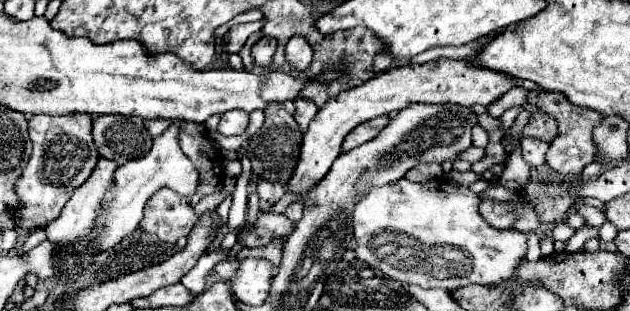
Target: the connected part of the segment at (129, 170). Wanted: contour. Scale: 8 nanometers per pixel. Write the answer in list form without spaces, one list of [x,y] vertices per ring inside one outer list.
[[[182,119],[172,121],[172,125],[162,135],[154,137],[152,149],[144,157],[140,157],[136,161],[128,161],[116,169],[116,173],[114,173],[116,187],[112,189],[112,195],[108,195],[108,199],[104,201],[104,209],[96,221],[96,231],[90,235],[90,239],[94,241],[94,247],[98,247],[102,251],[110,249],[116,243],[120,243],[128,233],[132,233],[138,227],[138,223],[142,221],[142,209],[144,209],[146,201],[156,191],[168,187],[180,195],[194,193],[196,183],[198,183],[198,171],[180,149],[178,137],[180,137],[182,125],[184,125]]]

